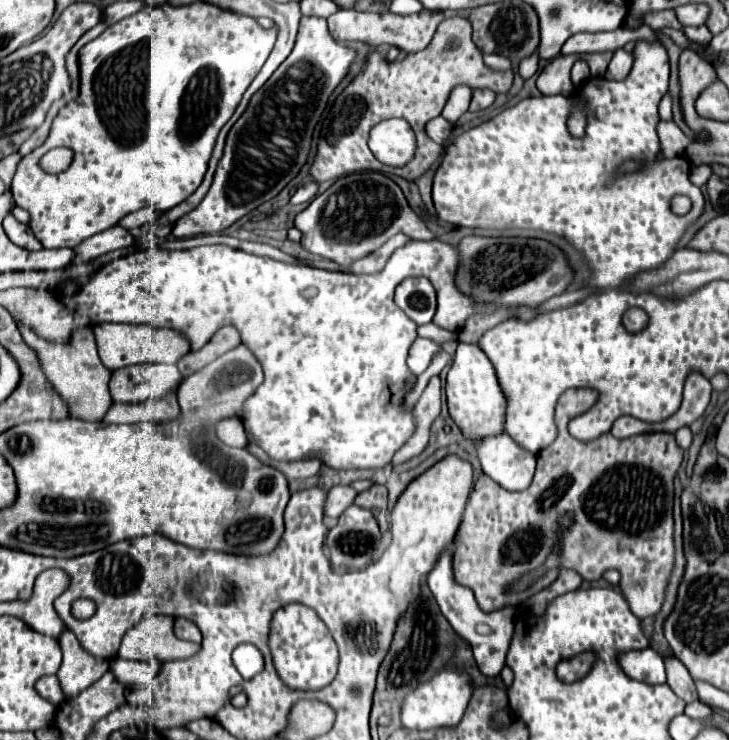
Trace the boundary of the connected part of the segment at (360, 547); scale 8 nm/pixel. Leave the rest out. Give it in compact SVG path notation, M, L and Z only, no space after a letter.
M350 506L328 532L326 544L332 552L334 566L346 564L360 570L374 562L374 550L382 544L382 532L370 510Z

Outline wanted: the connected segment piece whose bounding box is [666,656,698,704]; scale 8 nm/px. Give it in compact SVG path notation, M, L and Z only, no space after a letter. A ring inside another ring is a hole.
M666 658L666 672L668 672L668 686L672 688L672 692L682 698L686 704L694 702L696 696L696 688L694 688L694 680L688 674L686 666L678 660L678 658Z

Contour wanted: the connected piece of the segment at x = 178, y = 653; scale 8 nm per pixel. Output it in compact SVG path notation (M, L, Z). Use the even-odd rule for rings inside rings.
M150 616L140 620L122 638L122 656L128 660L180 660L194 656L200 644L178 640L172 632L174 618Z

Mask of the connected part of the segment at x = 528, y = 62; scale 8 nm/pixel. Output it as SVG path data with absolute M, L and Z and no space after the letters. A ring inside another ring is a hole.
M530 54L520 60L520 76L524 80L530 78L532 74L536 74L536 70L538 70L538 54Z

